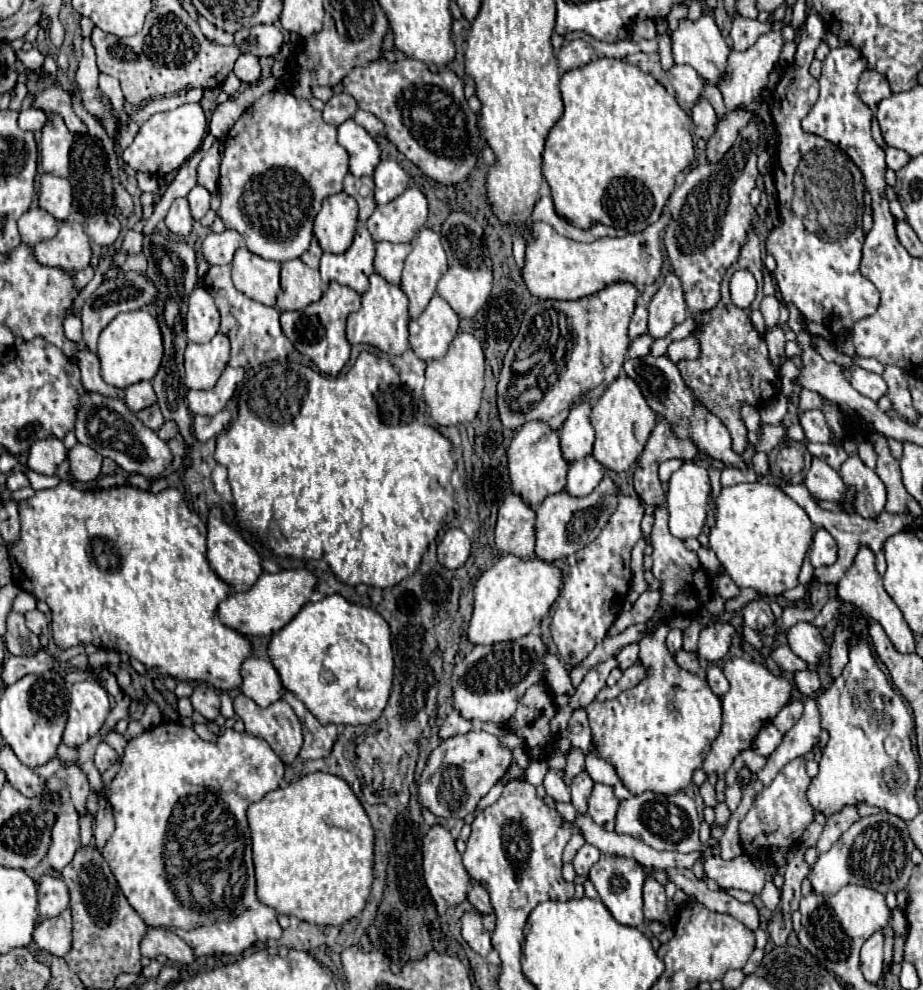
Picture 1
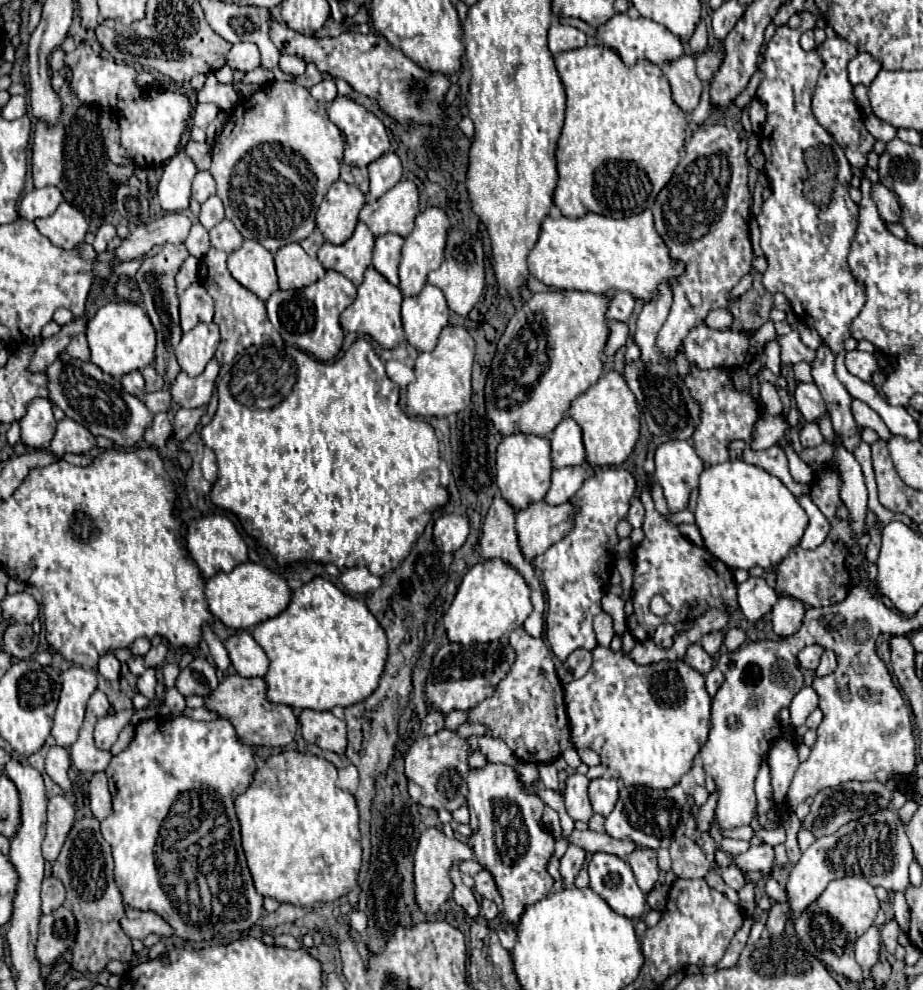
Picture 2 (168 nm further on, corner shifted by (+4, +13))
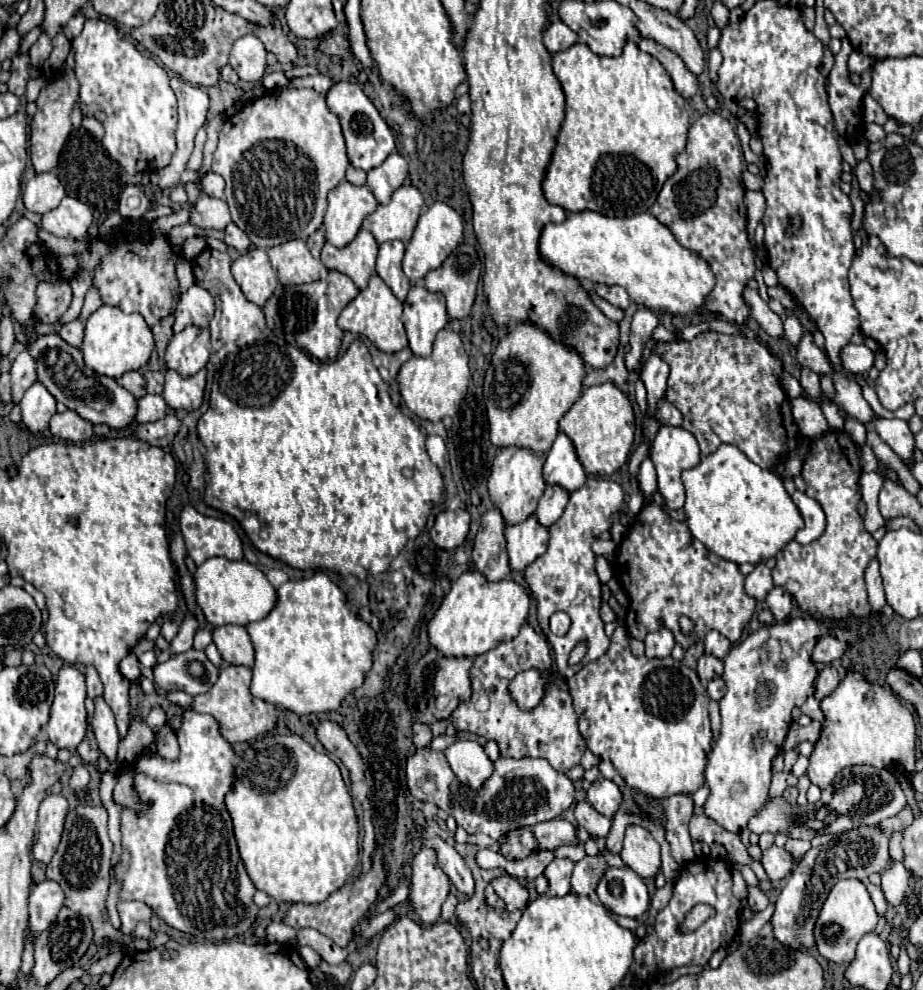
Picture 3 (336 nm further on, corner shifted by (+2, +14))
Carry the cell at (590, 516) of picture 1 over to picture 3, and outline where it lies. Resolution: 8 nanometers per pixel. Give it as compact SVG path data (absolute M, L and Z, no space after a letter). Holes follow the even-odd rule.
M536 516L526 518L522 524L506 526L504 536L512 572L524 572L548 548L548 528L540 526Z

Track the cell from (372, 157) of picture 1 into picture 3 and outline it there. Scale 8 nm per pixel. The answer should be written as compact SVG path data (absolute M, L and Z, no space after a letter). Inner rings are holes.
M336 82L326 94L326 102L328 102L328 108L340 118L342 132L344 132L344 138L346 138L348 158L350 158L350 164L354 168L368 172L368 170L380 166L388 158L388 154L396 148L394 136L392 136L388 124L382 120L382 116L378 114L378 110L370 102L370 98L360 90L358 84Z

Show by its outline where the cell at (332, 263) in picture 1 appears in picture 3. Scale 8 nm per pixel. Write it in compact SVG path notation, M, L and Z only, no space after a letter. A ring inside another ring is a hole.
M360 230L358 236L344 248L336 248L332 244L324 244L322 248L322 264L328 270L338 270L352 278L352 282L364 290L368 286L370 276L374 274L378 244L368 230Z

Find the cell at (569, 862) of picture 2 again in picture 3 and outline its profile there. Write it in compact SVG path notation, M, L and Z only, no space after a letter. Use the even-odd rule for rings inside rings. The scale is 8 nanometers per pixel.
M554 858L546 866L544 876L548 880L548 892L552 896L564 896L564 894L570 892L570 874L572 874L572 868L574 868L574 862L560 860L560 858Z

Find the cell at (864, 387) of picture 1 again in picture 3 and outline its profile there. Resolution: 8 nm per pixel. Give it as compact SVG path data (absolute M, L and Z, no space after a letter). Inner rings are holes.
M846 344L840 350L840 360L844 364L844 370L852 372L852 374L862 374L868 372L874 364L874 354L870 348L866 348L864 344L856 346L856 344Z

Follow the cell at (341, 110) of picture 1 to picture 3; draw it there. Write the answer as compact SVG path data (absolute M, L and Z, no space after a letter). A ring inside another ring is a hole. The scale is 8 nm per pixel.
M316 74L316 76L306 76L306 78L294 78L288 82L288 88L312 88L320 94L326 94L332 88L332 80L324 74Z

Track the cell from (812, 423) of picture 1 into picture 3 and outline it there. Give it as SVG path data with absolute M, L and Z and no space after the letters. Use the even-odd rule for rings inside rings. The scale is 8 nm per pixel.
M802 368L802 376L800 382L804 386L804 396L812 398L814 402L822 402L822 388L820 388L820 376L816 376L816 372L812 372L810 368Z

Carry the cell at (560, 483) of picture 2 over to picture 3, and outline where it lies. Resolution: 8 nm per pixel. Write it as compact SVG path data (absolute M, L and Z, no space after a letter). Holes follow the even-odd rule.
M548 486L534 512L534 516L538 518L538 524L544 528L550 528L562 516L566 504L568 504L568 492L564 492L558 486Z

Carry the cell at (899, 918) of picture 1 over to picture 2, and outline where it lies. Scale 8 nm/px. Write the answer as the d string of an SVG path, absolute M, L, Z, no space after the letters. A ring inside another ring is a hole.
M892 919L892 921L888 921L888 923L880 929L880 933L882 933L882 941L884 941L888 953L894 953L896 945L898 945L898 943L896 943L896 937L898 937L898 933L900 933L900 925Z

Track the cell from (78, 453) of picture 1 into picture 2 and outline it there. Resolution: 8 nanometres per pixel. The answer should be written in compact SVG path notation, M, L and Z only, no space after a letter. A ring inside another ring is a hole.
M68 417L58 421L50 453L54 453L56 457L62 457L64 453L80 455L80 453L90 453L94 447L96 447L96 437L84 425Z

